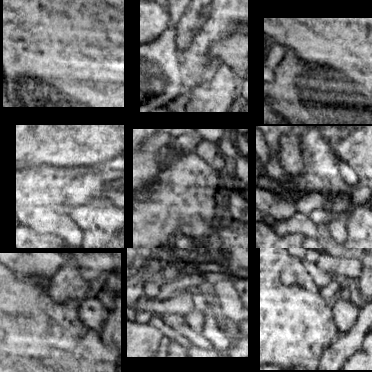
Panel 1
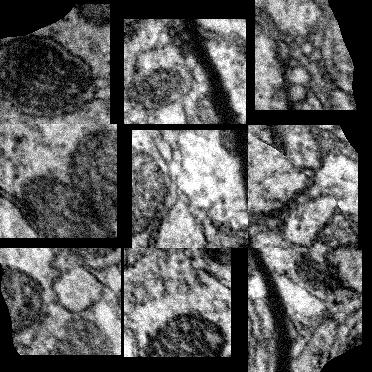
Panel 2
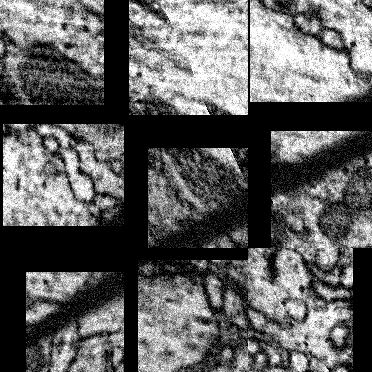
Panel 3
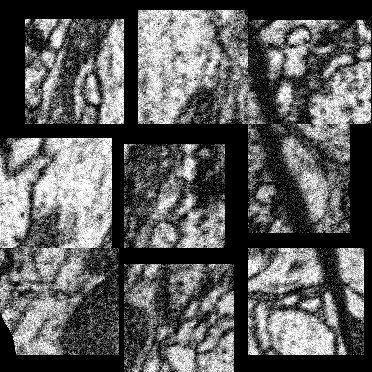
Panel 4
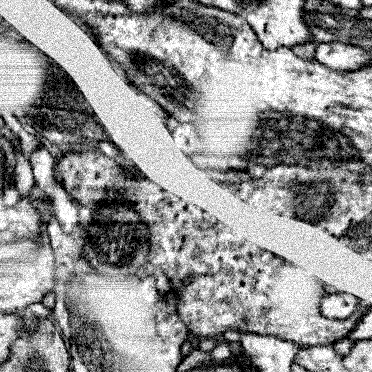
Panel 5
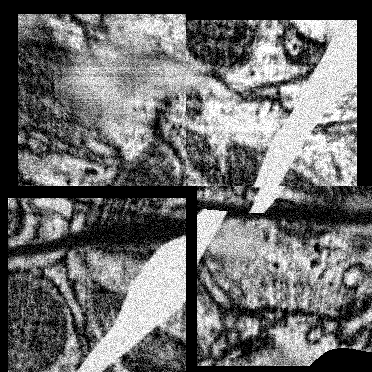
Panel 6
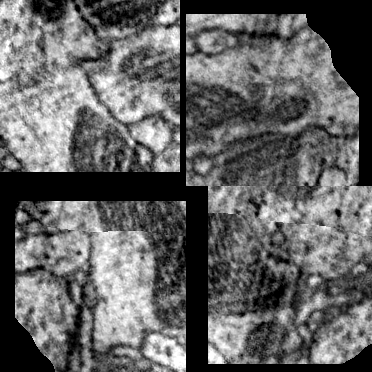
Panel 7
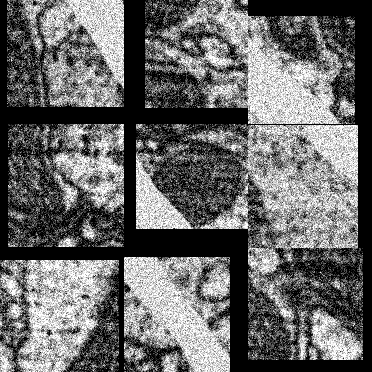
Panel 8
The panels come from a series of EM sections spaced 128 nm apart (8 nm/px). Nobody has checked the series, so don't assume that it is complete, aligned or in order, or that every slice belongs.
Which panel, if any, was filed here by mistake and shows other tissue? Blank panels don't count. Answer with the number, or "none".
2

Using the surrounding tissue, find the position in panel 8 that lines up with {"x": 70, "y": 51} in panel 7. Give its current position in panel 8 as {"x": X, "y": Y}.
{"x": 286, "y": 45}

